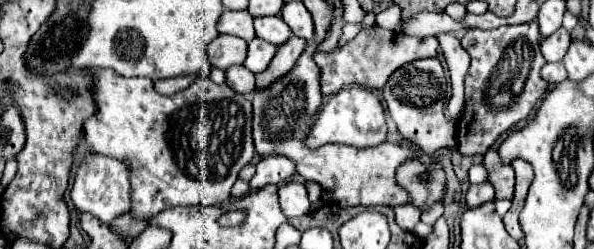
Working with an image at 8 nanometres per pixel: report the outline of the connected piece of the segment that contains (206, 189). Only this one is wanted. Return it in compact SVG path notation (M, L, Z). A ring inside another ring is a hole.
M92 67L90 75L96 111L84 121L84 139L90 151L130 163L134 217L152 217L178 205L222 205L228 201L228 191L236 183L238 171L248 165L256 153L252 143L252 105L246 95L234 93L226 83L216 85L208 75L170 97L160 95L152 79L128 79L112 69L100 67Z

